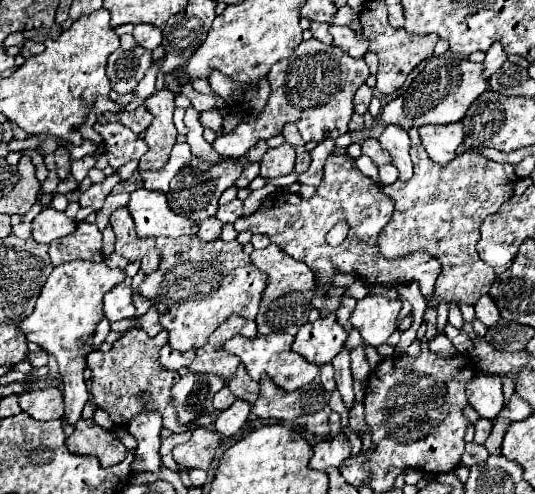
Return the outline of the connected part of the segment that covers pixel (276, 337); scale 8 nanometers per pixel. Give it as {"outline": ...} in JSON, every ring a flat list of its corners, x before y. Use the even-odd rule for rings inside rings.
{"outline":[[271,333,271,335,259,335,259,337,253,337,253,339,247,339,247,337,241,337,241,335,235,335,231,337,227,343,225,343,225,351,227,353,233,353,241,359,243,367,247,369,249,377,253,381,259,381,263,373,267,373,277,387,285,389,285,391,295,391,295,389,301,389,303,385,311,383,317,375,319,375,319,367,309,363,305,357,301,357,299,353,293,353,291,351,291,343,293,343,294,337,288,333]]}

